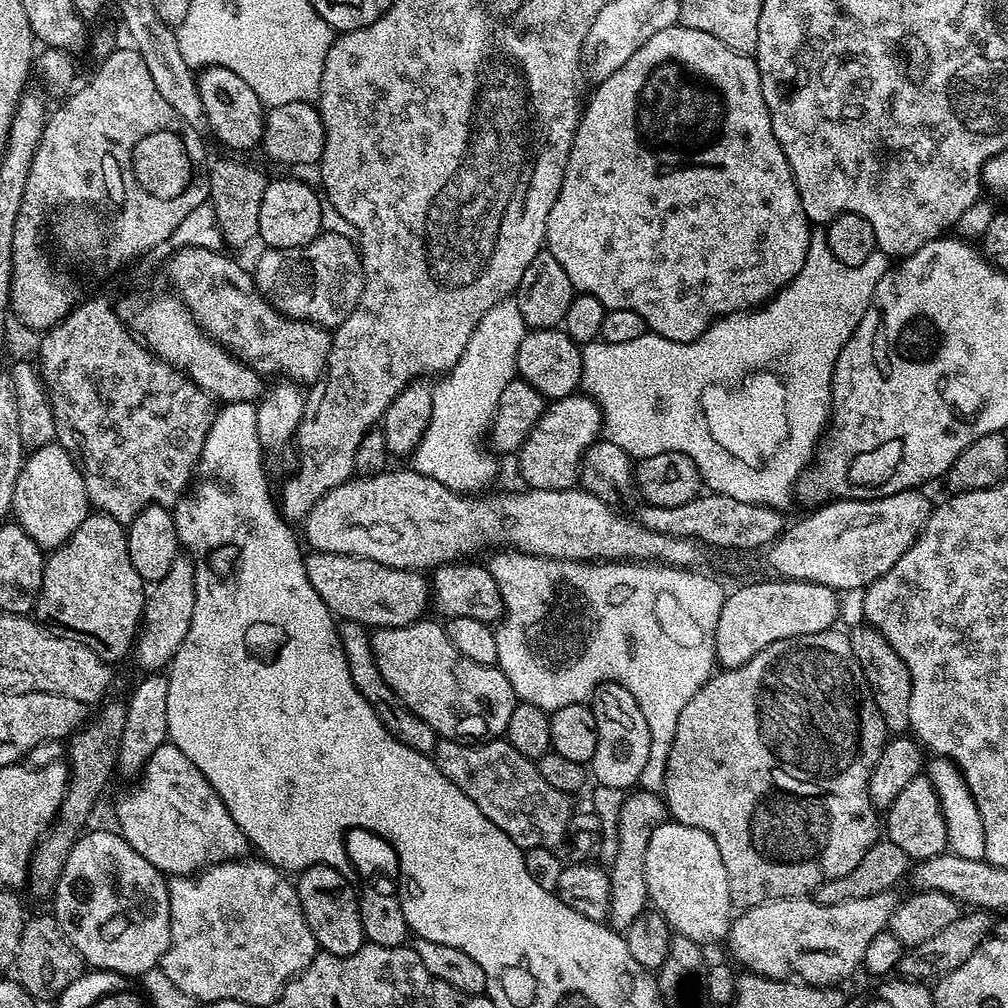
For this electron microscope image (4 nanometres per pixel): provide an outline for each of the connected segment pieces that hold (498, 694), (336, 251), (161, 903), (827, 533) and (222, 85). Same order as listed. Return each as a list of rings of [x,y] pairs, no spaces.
[[[425,618],[397,628],[377,628],[371,633],[374,662],[382,678],[401,704],[405,704],[415,716],[422,718],[426,726],[433,728],[437,737],[458,740],[462,744],[478,744],[503,737],[508,731],[510,714],[514,714],[518,703],[510,682],[499,667],[470,662],[470,658],[461,654],[454,647],[454,642],[446,638],[443,623],[436,620]]]
[[[324,232],[301,248],[265,247],[263,251],[264,253],[256,260],[256,268],[254,267],[256,289],[283,316],[289,316],[295,320],[308,320],[311,324],[319,324],[321,328],[335,330],[342,322],[346,322],[346,318],[358,306],[364,289],[364,267],[360,264],[357,245],[341,234]]]
[[[91,830],[85,831],[83,835],[80,836],[65,860],[64,869],[57,880],[54,891],[54,899],[56,898],[54,915],[57,922],[62,926],[66,938],[76,947],[78,954],[82,954],[85,965],[102,971],[117,972],[129,978],[143,977],[145,972],[159,965],[160,959],[164,957],[170,944],[170,898],[168,897],[168,880],[164,873],[159,872],[154,866],[150,866],[150,862],[146,862],[146,858],[142,858],[142,854],[138,854],[138,850],[134,850],[134,846],[126,843],[123,836],[117,834],[115,831],[112,831],[113,833],[90,831]]]
[[[908,488],[905,492],[890,494],[877,500],[834,500],[821,504],[809,516],[804,516],[796,525],[781,532],[773,544],[766,549],[768,564],[773,568],[777,577],[786,580],[808,580],[812,584],[821,584],[827,588],[835,588],[837,593],[863,590],[874,583],[914,542],[920,537],[928,515],[932,513],[933,501],[923,496],[923,491]]]
[[[222,66],[203,69],[196,81],[202,94],[202,110],[206,110],[208,128],[228,148],[236,152],[244,152],[247,148],[261,147],[264,139],[264,118],[266,105],[234,74],[234,70],[226,70]]]

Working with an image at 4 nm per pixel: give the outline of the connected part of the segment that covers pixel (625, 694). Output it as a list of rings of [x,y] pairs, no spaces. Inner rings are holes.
[[[600,684],[594,693],[594,711],[598,722],[598,750],[594,750],[594,758],[590,765],[591,775],[596,775],[596,784],[601,788],[631,789],[639,785],[642,770],[646,770],[646,758],[650,758],[650,726],[646,726],[646,714],[642,714],[642,706],[634,702],[634,694],[626,690],[626,686],[617,684]]]

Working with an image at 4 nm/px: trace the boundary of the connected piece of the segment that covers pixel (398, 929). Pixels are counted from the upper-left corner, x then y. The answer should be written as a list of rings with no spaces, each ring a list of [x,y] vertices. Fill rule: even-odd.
[[[350,828],[344,833],[344,849],[348,855],[349,865],[353,869],[356,867],[357,874],[364,879],[364,885],[359,885],[358,888],[358,899],[365,941],[387,948],[405,947],[409,943],[410,929],[400,905],[397,884],[400,874],[400,859],[394,846],[370,830]]]

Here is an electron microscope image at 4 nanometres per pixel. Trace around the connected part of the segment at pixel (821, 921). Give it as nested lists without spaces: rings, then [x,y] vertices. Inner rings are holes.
[[[895,891],[883,892],[837,904],[820,904],[815,898],[768,900],[743,909],[733,919],[726,945],[732,951],[731,959],[753,976],[795,978],[809,986],[836,986],[863,965],[866,945],[874,934],[888,928],[898,903],[896,895]]]

